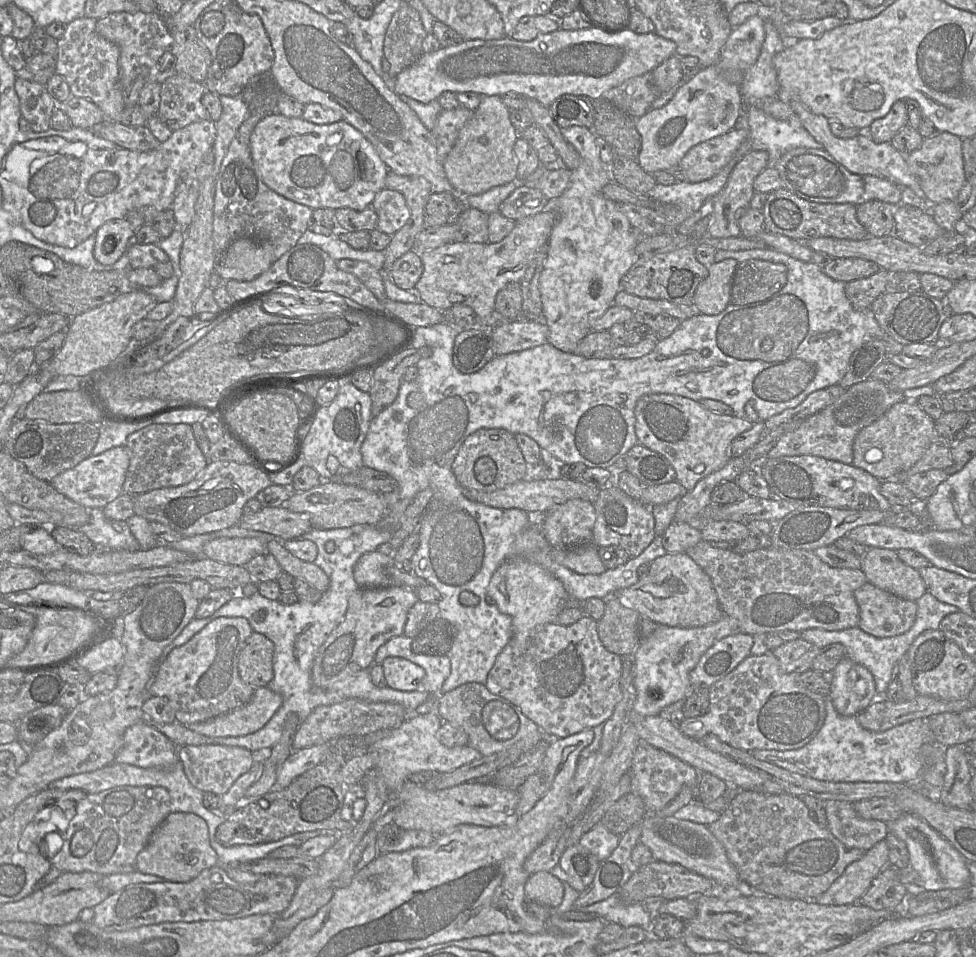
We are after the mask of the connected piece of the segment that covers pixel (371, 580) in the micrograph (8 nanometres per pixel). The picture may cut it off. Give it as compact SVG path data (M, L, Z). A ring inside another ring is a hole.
M378 550L362 555L353 570L359 589L391 586L389 567L393 565L398 565L395 564L393 556Z

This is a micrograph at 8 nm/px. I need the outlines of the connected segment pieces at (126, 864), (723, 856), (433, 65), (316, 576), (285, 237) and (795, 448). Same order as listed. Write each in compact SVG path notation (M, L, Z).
M117 786L87 794L75 805L74 815L67 823L54 819L54 825L50 823L49 828L42 826L44 834L47 831L58 833L46 833L42 849L51 865L62 873L89 871L108 876L134 872L137 870L137 855L171 812L171 797L163 787Z
M648 813L639 824L641 826L640 843L651 850L655 861L681 865L691 872L714 880L725 889L734 889L749 895L757 893L742 882L724 846L710 832L708 826L679 820L674 816L660 817L652 813Z
M590 26L580 30L562 28L539 34L531 41L512 37L464 40L422 55L395 77L393 91L427 104L444 92L475 92L481 96L515 92L548 107L564 94L585 95L592 99L624 81L653 71L676 51L674 41L655 32L635 33L629 28L607 33Z
M279 539L270 540L267 543L267 551L276 558L282 570L295 579L306 581L322 593L329 589L330 580L326 573L313 562L306 562L292 555Z
M251 113L240 125L220 165L214 198L212 234L216 258L237 239L250 238L270 243L276 261L298 244L299 238L310 226L313 210L270 189L254 164L250 135L263 116Z
M869 378L854 384L846 388L832 404L805 418L794 430L782 435L767 453L767 457L772 459L780 456L814 455L852 464L853 444L858 432L903 400L903 393L891 390L887 383L880 380Z

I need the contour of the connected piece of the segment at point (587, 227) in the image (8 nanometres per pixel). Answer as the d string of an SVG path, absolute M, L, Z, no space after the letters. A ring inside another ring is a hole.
M570 126L562 128L561 134L578 151L581 162L572 170L563 193L555 201L550 201L558 219L547 242L548 251L539 278L539 290L542 318L548 327L548 342L561 351L573 353L579 342L591 331L592 323L613 305L615 295L621 289L623 276L637 258L635 247L641 235L619 210L616 202L602 193L603 187L614 179L609 164L604 163L599 156L595 133L584 126Z

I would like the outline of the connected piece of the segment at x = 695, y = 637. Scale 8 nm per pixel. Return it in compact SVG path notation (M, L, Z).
M724 614L718 621L700 627L673 627L658 624L655 630L642 639L632 655L634 662L635 700L633 710L643 716L656 716L667 706L685 700L691 691L690 673L701 656L717 641L740 632L737 620Z

